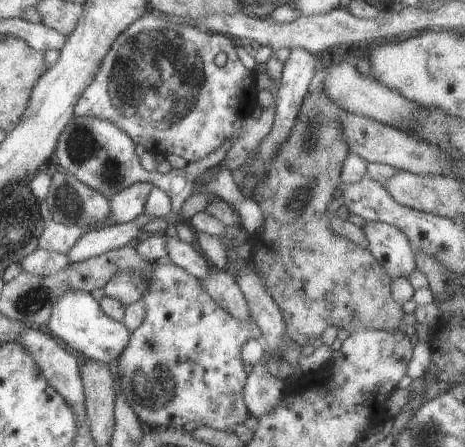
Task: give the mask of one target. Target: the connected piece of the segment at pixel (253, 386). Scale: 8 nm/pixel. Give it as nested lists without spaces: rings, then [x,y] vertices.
[[[265,348],[263,349],[259,361],[252,365],[242,390],[248,414],[256,419],[265,416],[265,412],[269,412],[271,408],[275,408],[282,398],[283,380],[273,378],[265,368],[265,362],[273,357]]]

